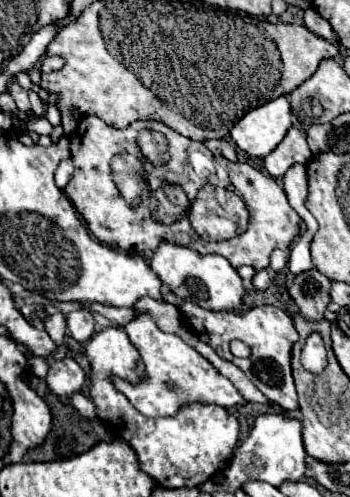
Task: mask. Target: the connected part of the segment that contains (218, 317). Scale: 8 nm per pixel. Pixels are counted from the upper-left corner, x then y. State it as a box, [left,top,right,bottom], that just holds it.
[180,301,300,411]

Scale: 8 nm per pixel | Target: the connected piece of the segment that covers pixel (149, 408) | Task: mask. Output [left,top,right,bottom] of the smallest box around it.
[114,317,244,417]

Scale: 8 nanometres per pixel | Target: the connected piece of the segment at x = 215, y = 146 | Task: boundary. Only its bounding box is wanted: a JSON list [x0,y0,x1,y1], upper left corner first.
[206,139,236,161]

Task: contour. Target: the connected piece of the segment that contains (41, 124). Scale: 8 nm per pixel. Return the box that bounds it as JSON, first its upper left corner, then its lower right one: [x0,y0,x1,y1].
[26,117,52,135]

